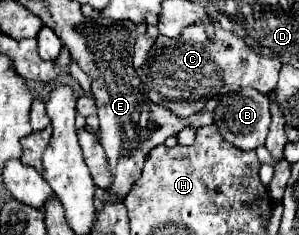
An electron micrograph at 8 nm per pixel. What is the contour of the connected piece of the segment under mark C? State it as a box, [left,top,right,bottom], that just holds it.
[138,26,280,116]

